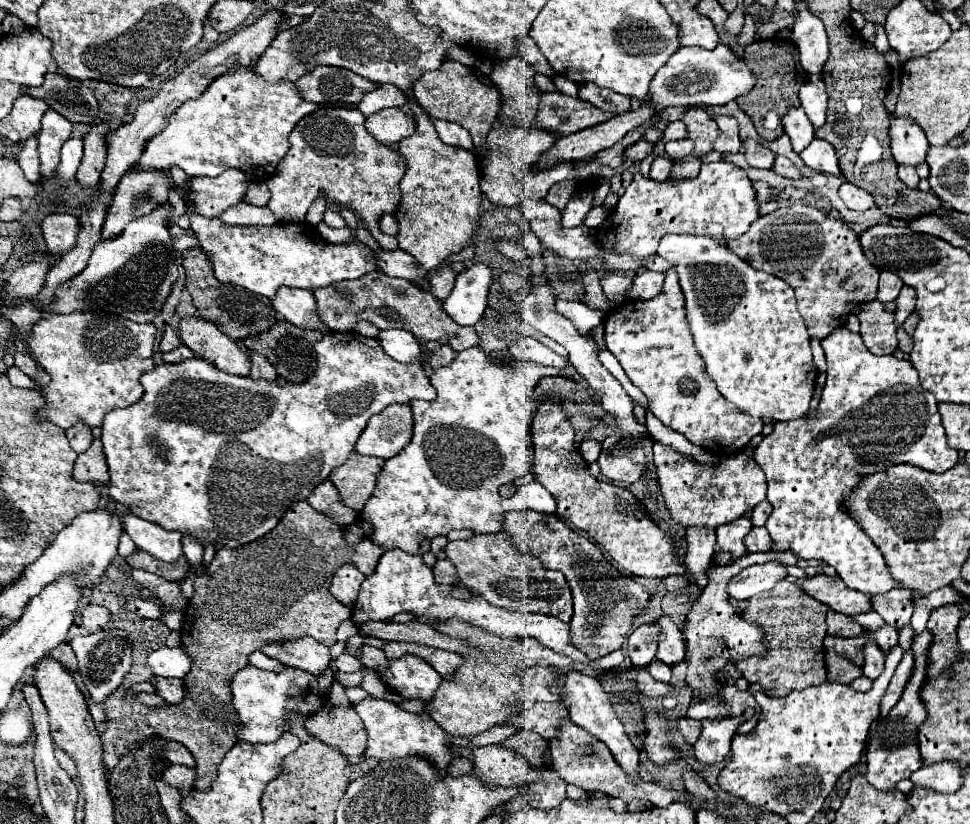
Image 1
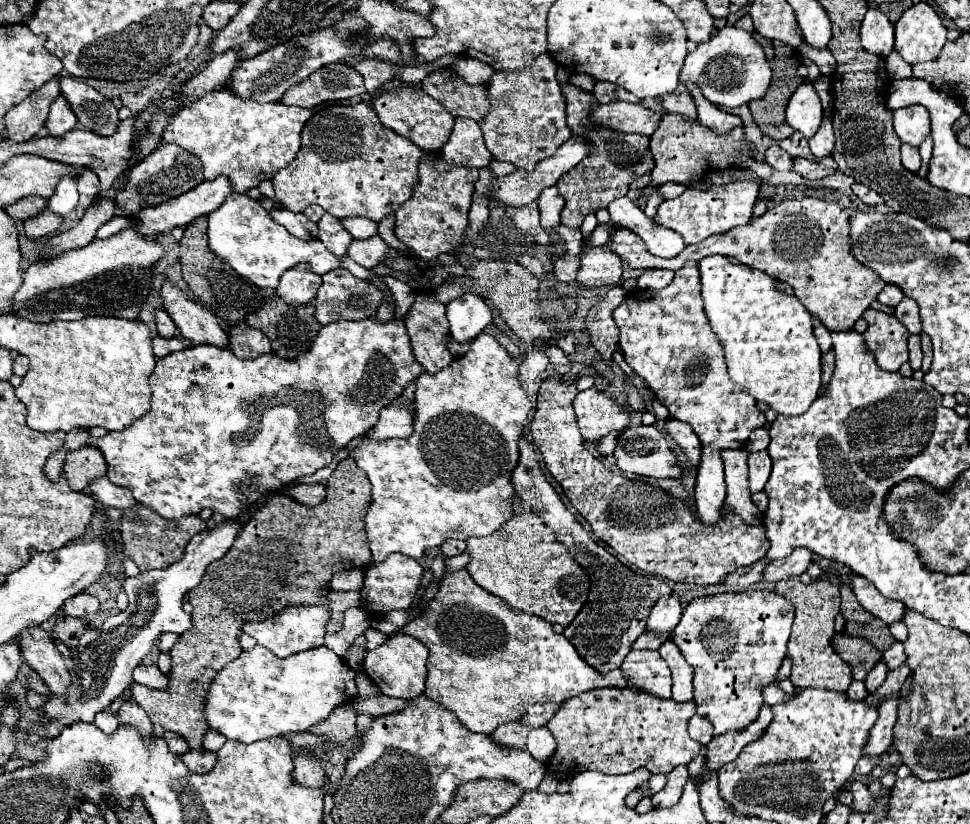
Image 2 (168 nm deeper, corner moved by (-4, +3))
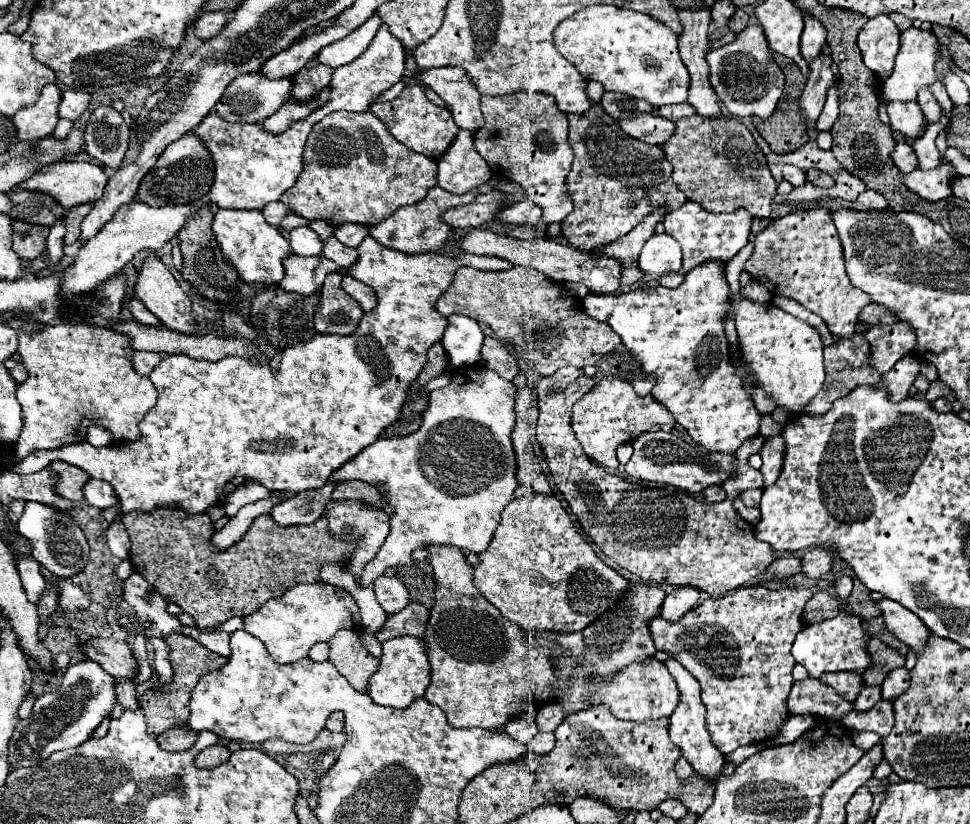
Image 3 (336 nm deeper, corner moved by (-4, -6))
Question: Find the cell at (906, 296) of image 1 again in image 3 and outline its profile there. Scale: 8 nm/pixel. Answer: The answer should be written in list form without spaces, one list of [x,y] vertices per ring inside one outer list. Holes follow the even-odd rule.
[[[906,321],[892,325],[876,325],[864,333],[870,343],[870,363],[878,373],[888,373],[898,359],[910,355],[916,347],[916,331]]]

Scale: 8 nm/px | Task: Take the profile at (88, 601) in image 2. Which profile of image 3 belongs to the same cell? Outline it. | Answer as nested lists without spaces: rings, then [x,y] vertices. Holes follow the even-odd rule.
[[[64,579],[60,607],[64,611],[84,611],[90,607],[90,599],[84,595],[84,591],[78,585],[74,585],[70,579]]]

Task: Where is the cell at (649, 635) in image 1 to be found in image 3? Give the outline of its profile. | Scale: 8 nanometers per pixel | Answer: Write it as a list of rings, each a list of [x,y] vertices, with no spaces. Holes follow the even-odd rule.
[[[680,587],[672,593],[666,595],[662,607],[660,607],[660,617],[664,617],[666,621],[680,621],[680,617],[684,617],[684,613],[688,613],[690,609],[694,609],[696,601],[698,601],[698,589],[692,587]]]

